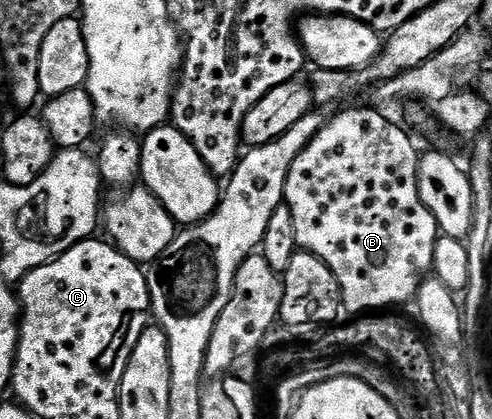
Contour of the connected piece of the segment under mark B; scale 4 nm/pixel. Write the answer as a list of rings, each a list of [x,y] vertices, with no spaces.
[[[349,108],[346,110],[346,112],[339,113],[338,116],[332,117],[330,115],[328,119],[326,119],[326,122],[322,128],[318,130],[318,133],[315,134],[313,138],[311,138],[310,144],[307,145],[307,147],[299,154],[299,158],[295,158],[295,162],[291,162],[291,170],[287,174],[287,186],[285,187],[284,203],[287,203],[291,206],[291,218],[295,221],[295,242],[297,243],[297,247],[300,249],[300,251],[315,254],[319,258],[323,258],[323,262],[327,262],[327,266],[331,266],[331,270],[335,274],[335,278],[341,287],[341,303],[346,313],[353,312],[349,314],[373,314],[378,310],[393,310],[393,307],[395,307],[396,304],[405,304],[408,302],[408,300],[410,303],[410,301],[416,297],[417,292],[420,290],[421,281],[430,275],[431,269],[433,267],[433,259],[435,258],[435,242],[437,241],[439,235],[439,229],[437,227],[437,223],[435,222],[435,218],[431,214],[431,210],[427,210],[427,206],[419,194],[420,165],[421,161],[419,159],[419,151],[417,152],[416,146],[413,145],[412,138],[409,137],[408,134],[405,133],[399,125],[392,124],[392,122],[389,121],[383,113],[376,112],[376,110],[373,108]]]

